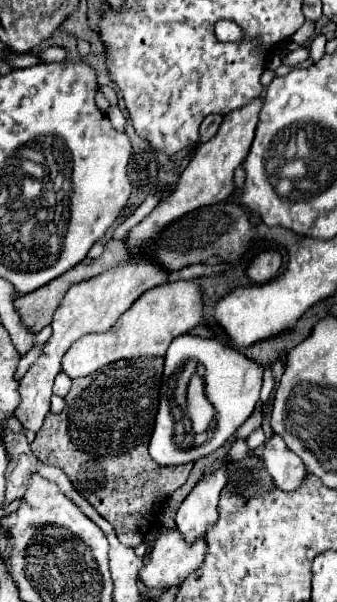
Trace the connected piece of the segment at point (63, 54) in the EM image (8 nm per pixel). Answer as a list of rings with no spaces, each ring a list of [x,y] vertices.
[[[53,46],[53,48],[43,50],[43,52],[39,54],[39,58],[43,58],[45,62],[63,62],[63,60],[67,58],[67,50]]]

